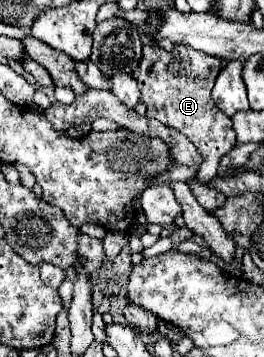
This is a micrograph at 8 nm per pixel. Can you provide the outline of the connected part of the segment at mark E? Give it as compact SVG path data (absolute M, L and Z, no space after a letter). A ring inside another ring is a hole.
M156 42L144 44L144 54L140 60L140 72L136 76L142 102L146 104L146 118L160 120L164 126L174 128L188 136L198 150L204 154L204 166L200 168L196 180L210 182L216 176L220 158L232 150L236 144L236 134L232 130L232 120L220 112L212 102L210 92L214 80L222 68L222 60L184 44L174 44L172 52L162 50Z

